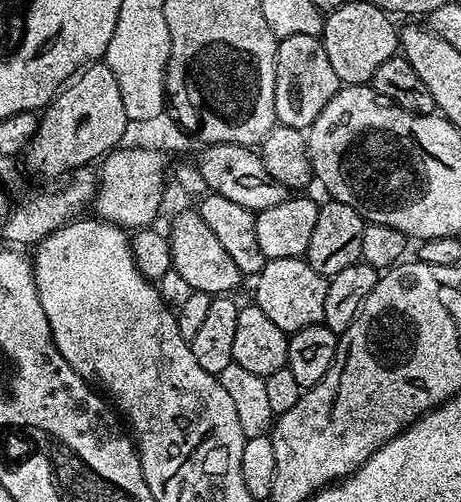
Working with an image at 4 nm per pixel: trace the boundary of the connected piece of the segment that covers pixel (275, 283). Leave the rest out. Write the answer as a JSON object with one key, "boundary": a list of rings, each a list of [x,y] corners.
{"boundary":[[[304,257],[265,260],[262,271],[255,274],[254,281],[256,281],[255,305],[277,327],[282,327],[284,333],[291,335],[302,331],[302,327],[319,325],[323,322],[329,278],[314,271],[314,267],[310,267]]]}

